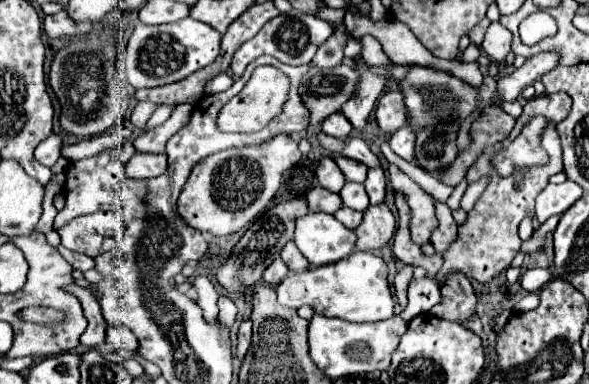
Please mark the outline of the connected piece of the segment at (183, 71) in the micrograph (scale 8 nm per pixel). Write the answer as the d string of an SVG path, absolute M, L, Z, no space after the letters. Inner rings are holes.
M185 17L183 21L167 23L167 25L137 25L133 35L129 37L125 51L125 77L135 87L161 87L167 83L181 81L183 77L203 69L213 63L219 55L221 33L213 27L207 27L201 21Z

